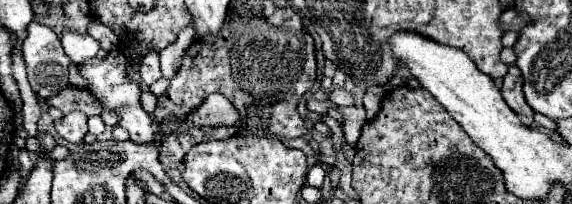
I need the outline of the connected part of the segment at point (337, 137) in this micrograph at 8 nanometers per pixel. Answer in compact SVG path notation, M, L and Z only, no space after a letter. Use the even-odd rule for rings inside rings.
M327 114L322 115L322 121L331 129L333 135L333 147L336 152L340 151L343 144L343 134L341 125Z

